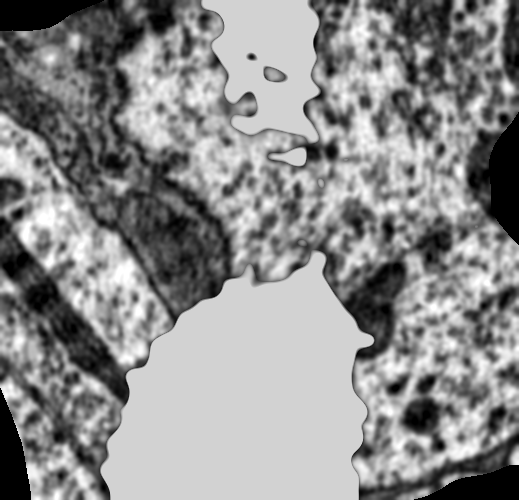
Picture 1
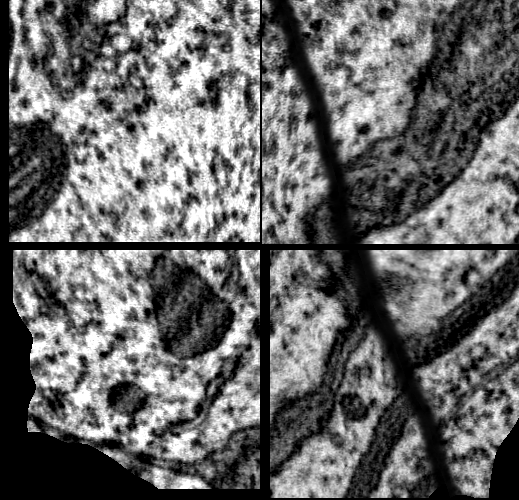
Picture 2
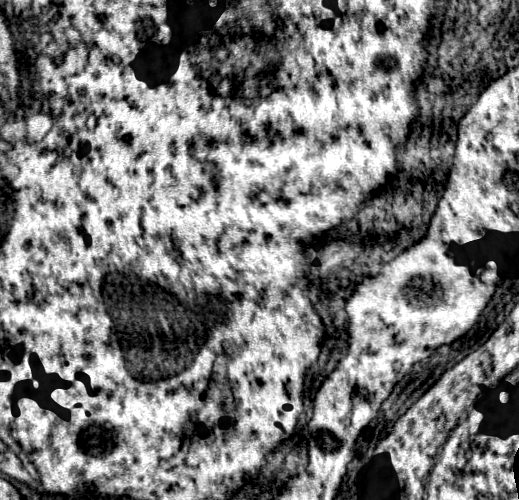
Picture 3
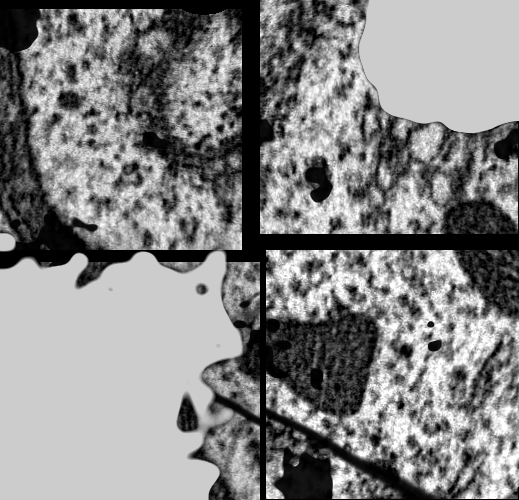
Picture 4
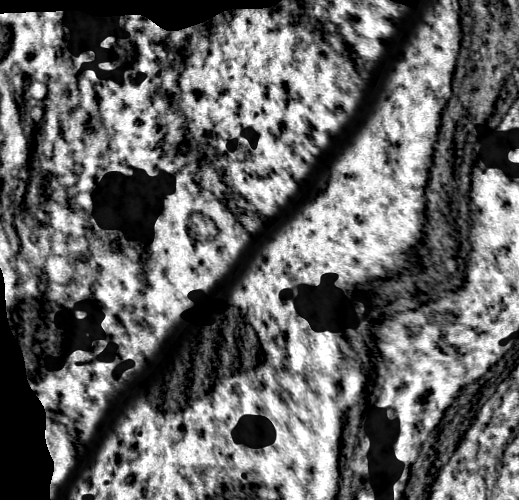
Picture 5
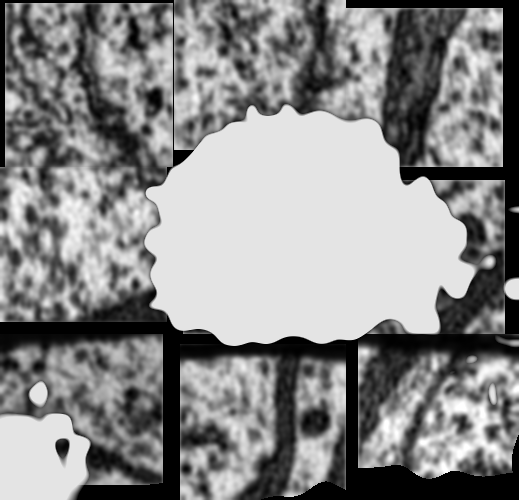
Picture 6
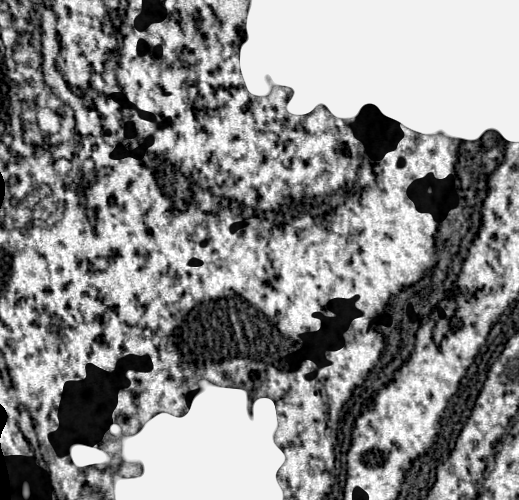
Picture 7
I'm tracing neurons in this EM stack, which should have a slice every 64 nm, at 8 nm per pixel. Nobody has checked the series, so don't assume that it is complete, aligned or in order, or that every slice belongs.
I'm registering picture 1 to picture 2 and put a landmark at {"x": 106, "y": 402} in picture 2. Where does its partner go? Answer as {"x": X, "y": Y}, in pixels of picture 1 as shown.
{"x": 446, "y": 420}

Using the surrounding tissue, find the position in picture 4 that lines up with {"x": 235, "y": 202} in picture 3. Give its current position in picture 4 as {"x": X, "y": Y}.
{"x": 213, "y": 237}

